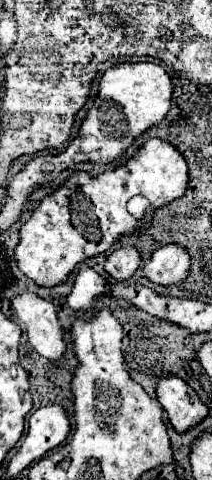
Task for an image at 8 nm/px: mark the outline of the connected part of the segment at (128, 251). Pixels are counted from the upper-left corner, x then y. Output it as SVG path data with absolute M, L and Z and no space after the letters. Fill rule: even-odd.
M119 247L107 255L105 271L115 281L129 281L141 265L141 255L135 247Z

